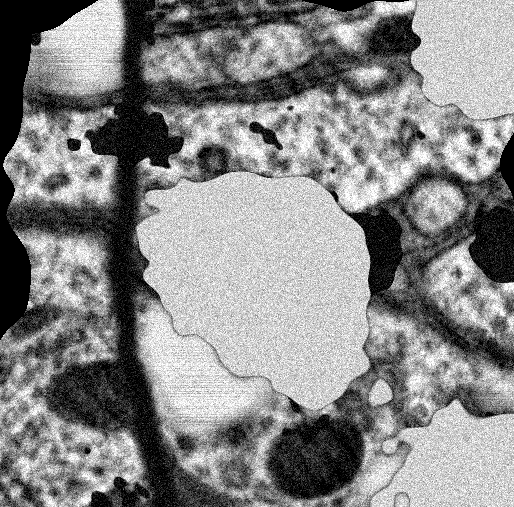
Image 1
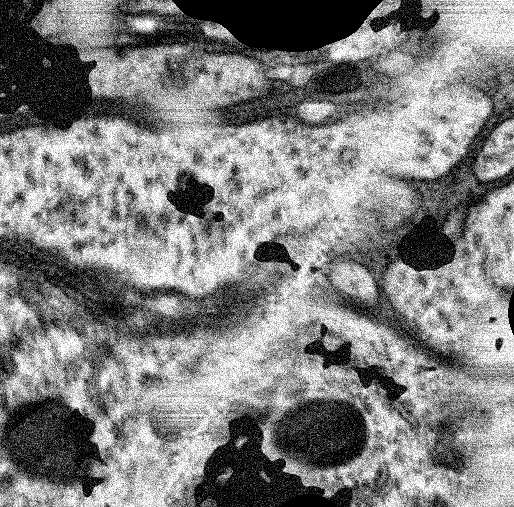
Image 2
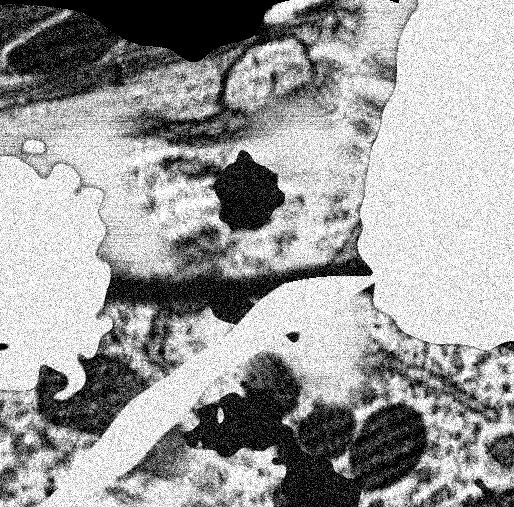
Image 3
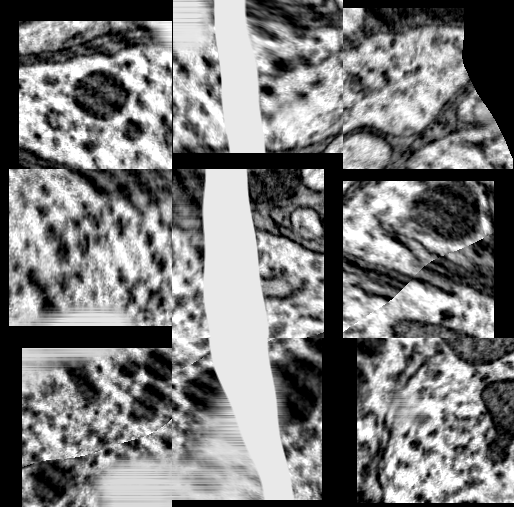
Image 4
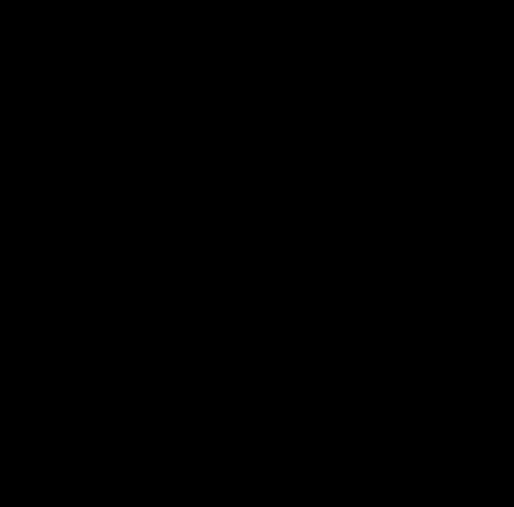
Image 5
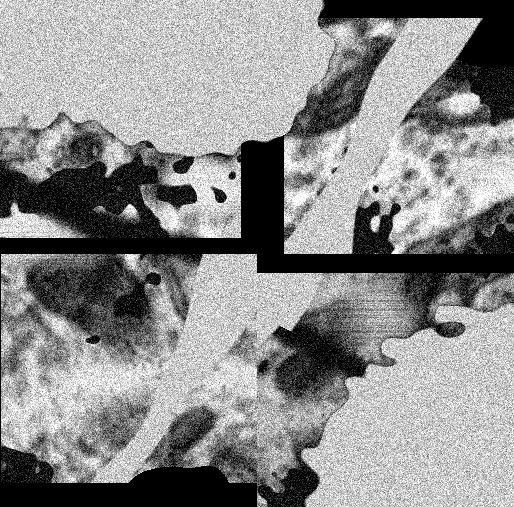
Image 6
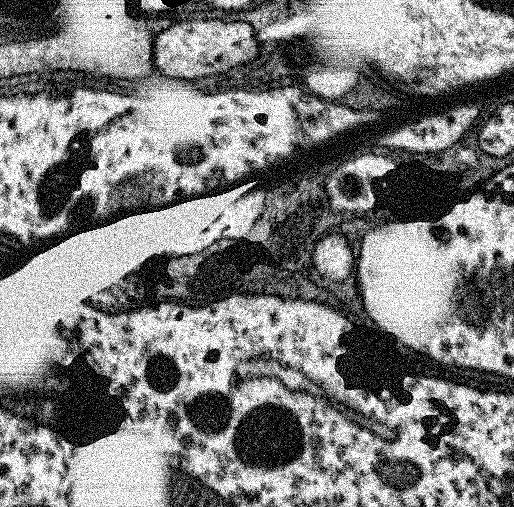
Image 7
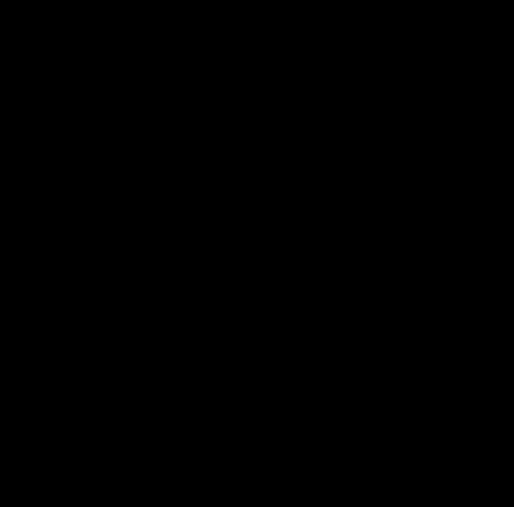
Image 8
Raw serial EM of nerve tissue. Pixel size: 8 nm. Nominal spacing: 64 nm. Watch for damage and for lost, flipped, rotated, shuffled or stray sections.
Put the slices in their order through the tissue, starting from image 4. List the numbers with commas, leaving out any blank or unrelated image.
4, 1, 2, 6, 3, 7

